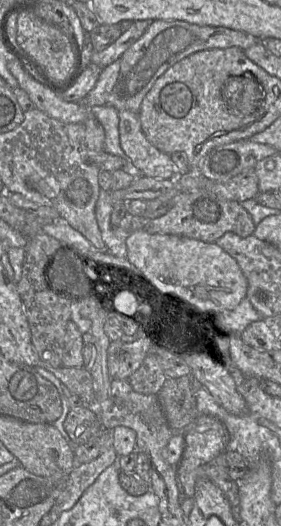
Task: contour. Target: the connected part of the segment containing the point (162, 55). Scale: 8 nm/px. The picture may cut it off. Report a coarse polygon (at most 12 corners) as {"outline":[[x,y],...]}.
{"outline":[[151,21],[120,57],[107,104],[139,113],[155,81],[208,49],[259,41],[226,27]]}

